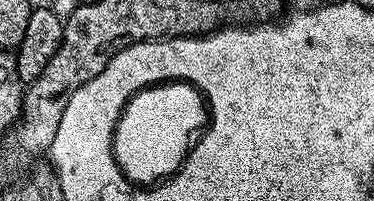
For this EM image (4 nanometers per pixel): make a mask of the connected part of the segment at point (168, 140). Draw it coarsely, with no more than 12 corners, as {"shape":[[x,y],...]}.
{"shape":[[168,80],[134,94],[113,158],[134,185],[168,180],[207,120],[204,95]]}

